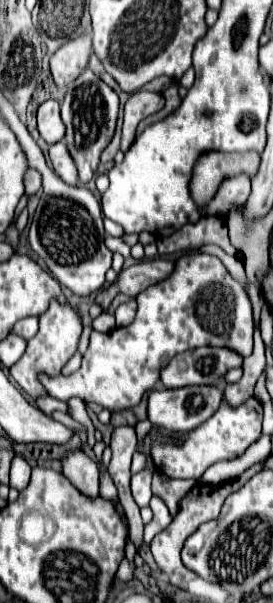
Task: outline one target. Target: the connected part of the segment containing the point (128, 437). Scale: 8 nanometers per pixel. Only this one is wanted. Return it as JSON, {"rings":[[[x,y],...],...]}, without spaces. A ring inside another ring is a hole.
{"rings":[[[124,425],[114,428],[109,445],[112,450],[109,474],[117,486],[119,502],[129,520],[129,538],[133,540],[137,552],[139,552],[139,548],[143,544],[143,522],[139,516],[139,506],[133,502],[130,488],[131,456],[137,450],[137,436],[134,427]]]}

